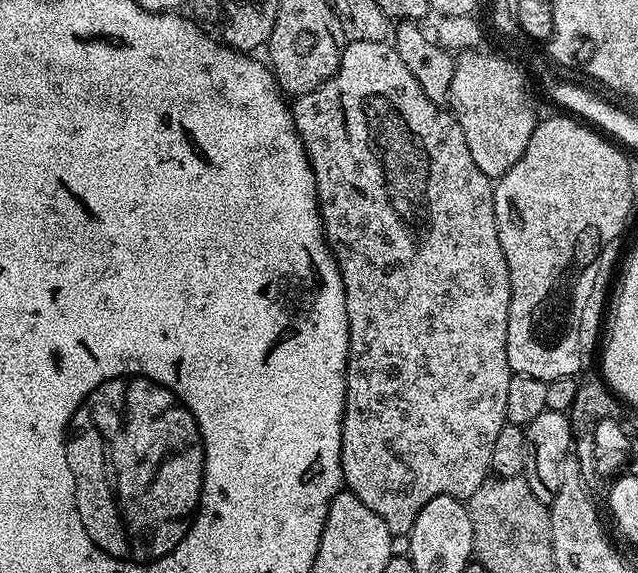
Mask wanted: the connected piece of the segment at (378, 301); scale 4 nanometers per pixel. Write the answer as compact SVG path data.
M353 40L348 43L341 54L341 66L332 76L317 90L298 97L290 105L291 117L295 119L295 129L299 132L301 142L307 151L307 157L311 163L311 169L315 175L317 186L317 198L319 199L319 217L323 220L323 236L331 247L331 257L339 266L341 282L345 286L345 310L349 318L349 354L347 355L347 397L345 398L345 410L343 411L343 433L341 434L341 466L343 467L343 482L346 491L357 494L385 526L389 526L392 537L406 537L411 531L413 522L417 522L417 514L425 506L425 502L433 502L438 496L453 496L457 500L466 501L482 484L492 475L491 459L493 458L493 445L497 443L497 434L501 434L504 424L507 423L505 414L505 401L507 401L509 382L513 375L509 366L509 354L507 353L507 335L509 334L509 302L511 301L511 283L509 282L509 266L505 262L505 254L501 250L501 238L497 234L497 214L495 213L495 190L492 177L481 174L477 170L477 162L473 162L473 154L469 154L469 146L465 143L465 134L461 134L461 126L455 121L454 115L444 105L434 104L421 90L417 78L409 74L405 62L397 54L394 43L382 40L381 42L365 42Z

